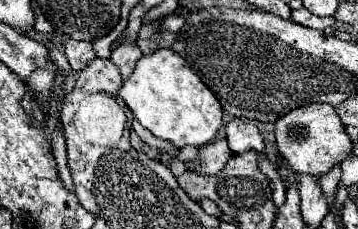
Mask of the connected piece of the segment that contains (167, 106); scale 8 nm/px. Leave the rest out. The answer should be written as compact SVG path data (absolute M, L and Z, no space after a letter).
M159 49L151 55L143 55L137 61L135 71L119 89L119 97L145 129L159 139L171 141L179 149L185 145L207 145L215 139L223 121L223 111L217 97L173 49Z

